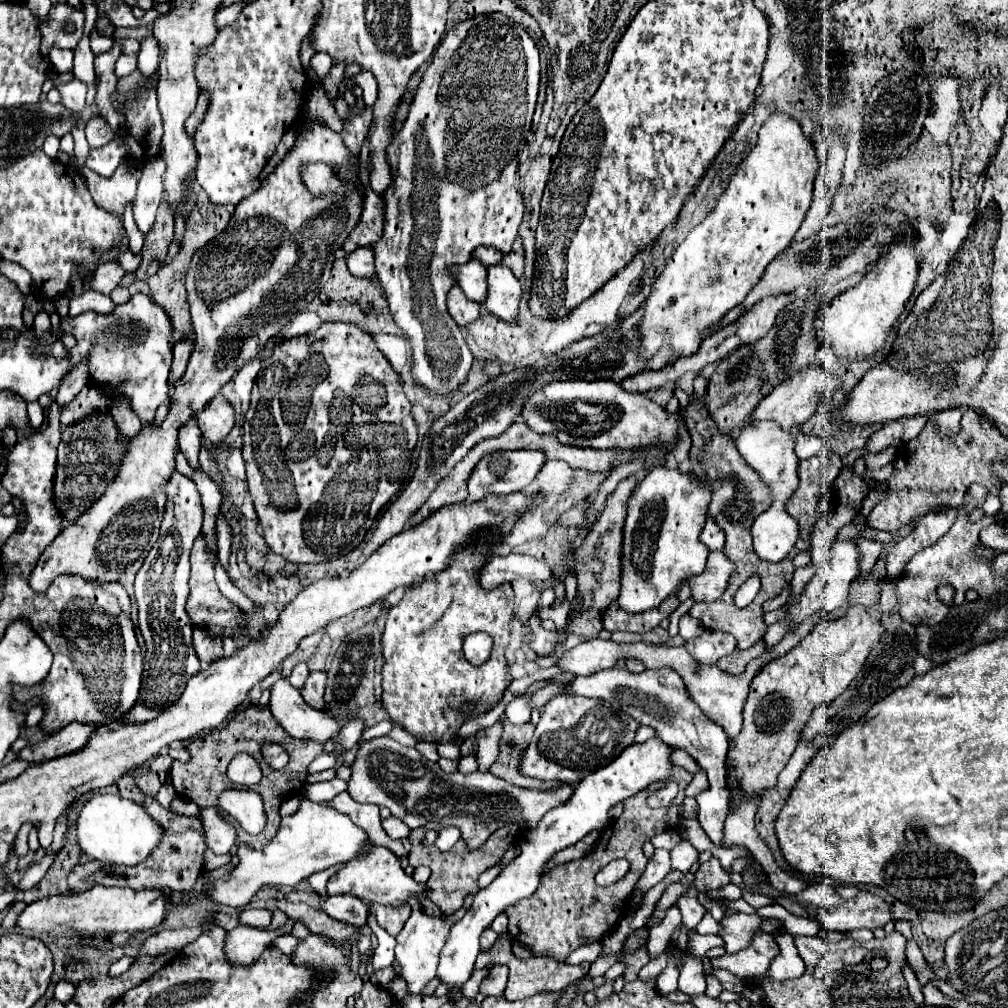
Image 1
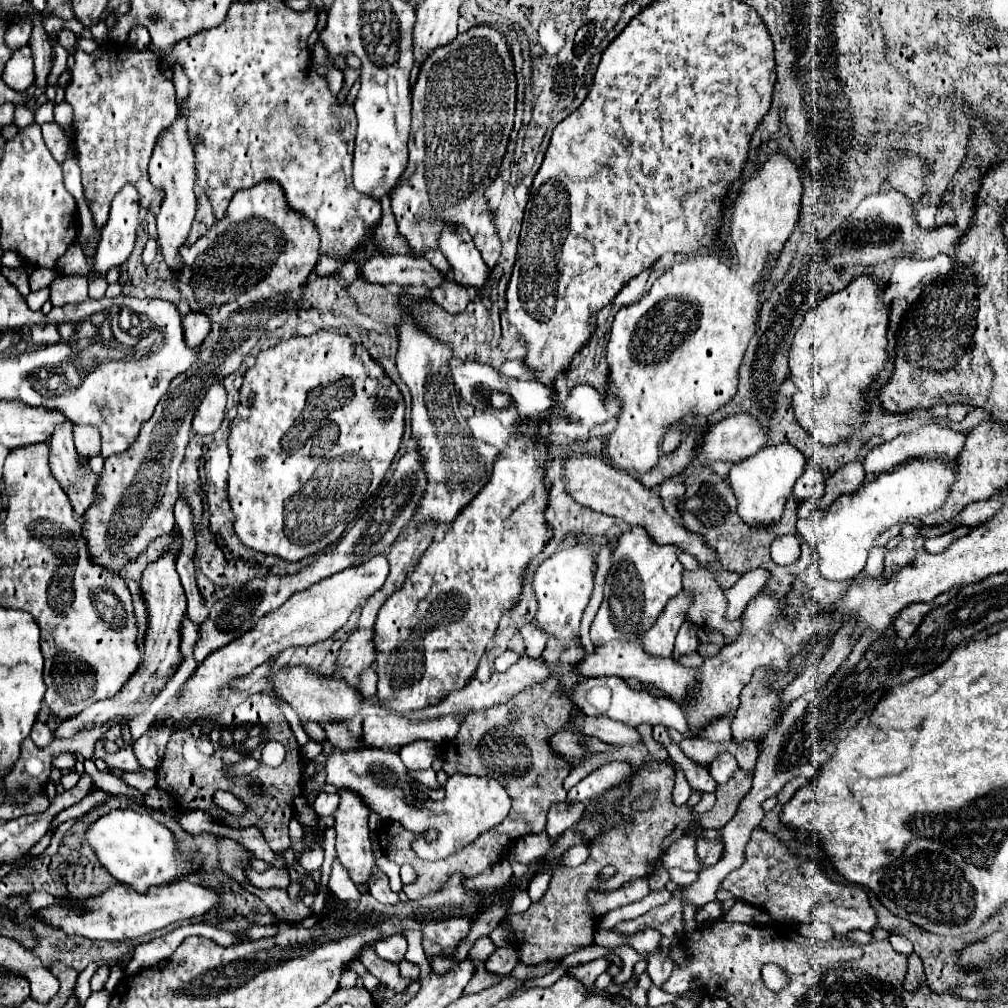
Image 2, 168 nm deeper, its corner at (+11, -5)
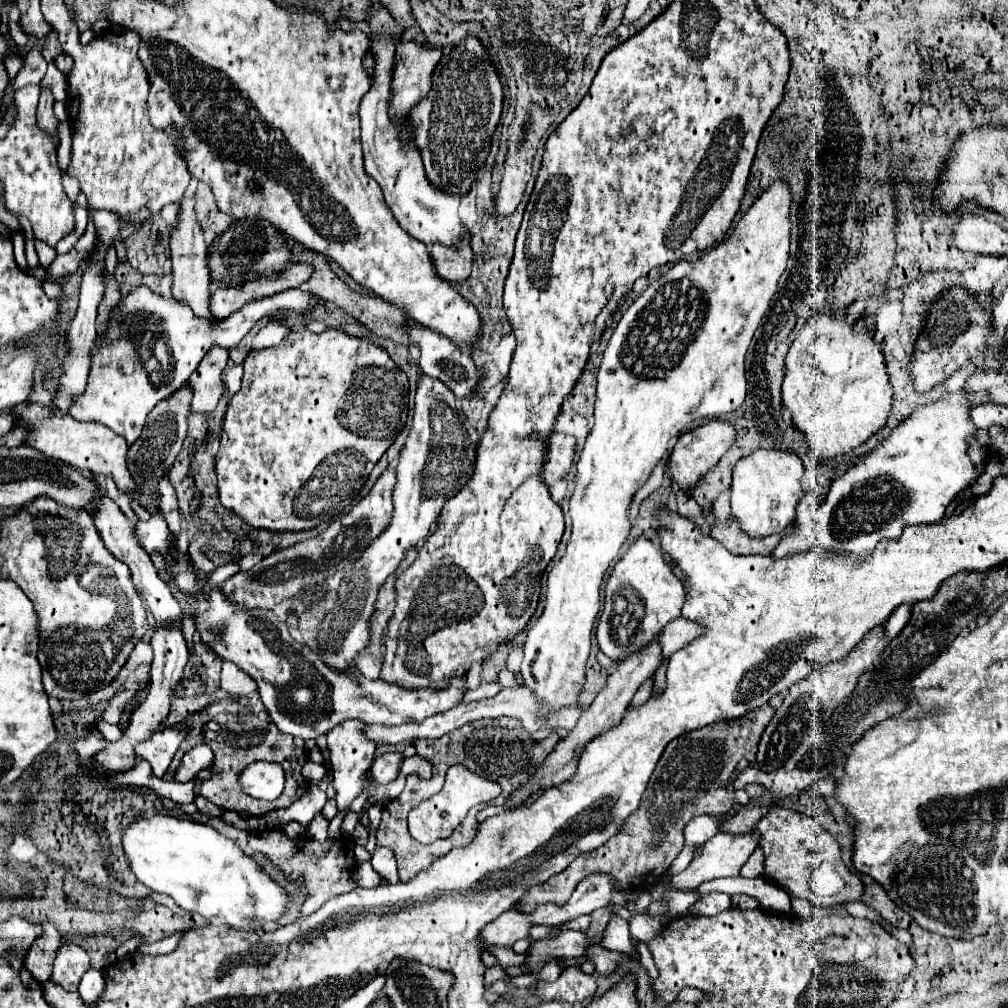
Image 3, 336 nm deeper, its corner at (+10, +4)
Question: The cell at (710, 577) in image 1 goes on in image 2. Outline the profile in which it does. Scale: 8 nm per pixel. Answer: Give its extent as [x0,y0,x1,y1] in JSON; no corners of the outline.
[643,591,693,657]

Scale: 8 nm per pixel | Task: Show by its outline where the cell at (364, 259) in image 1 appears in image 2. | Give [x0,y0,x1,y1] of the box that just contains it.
[359,255,445,289]

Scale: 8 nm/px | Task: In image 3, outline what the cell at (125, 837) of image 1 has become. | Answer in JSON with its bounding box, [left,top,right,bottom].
[122,814,294,930]

